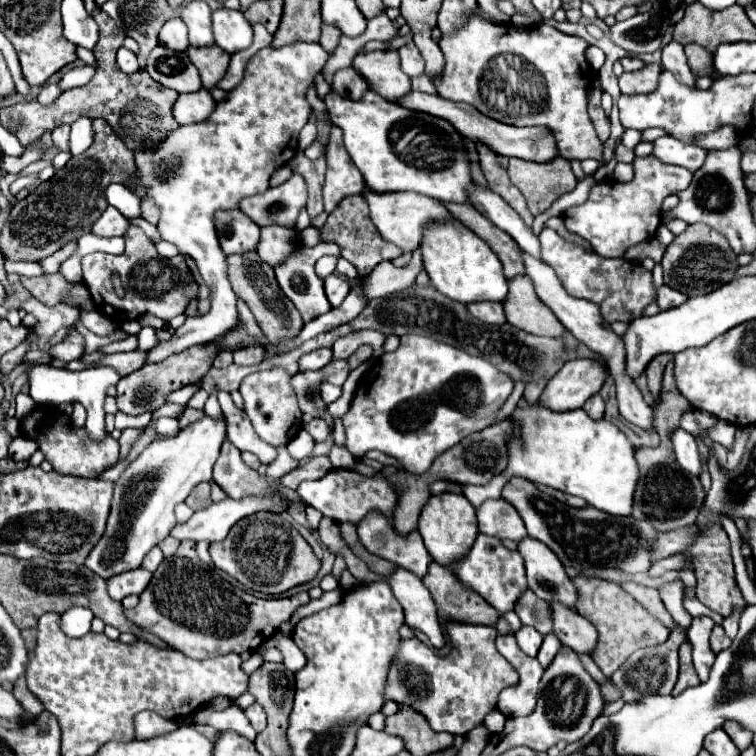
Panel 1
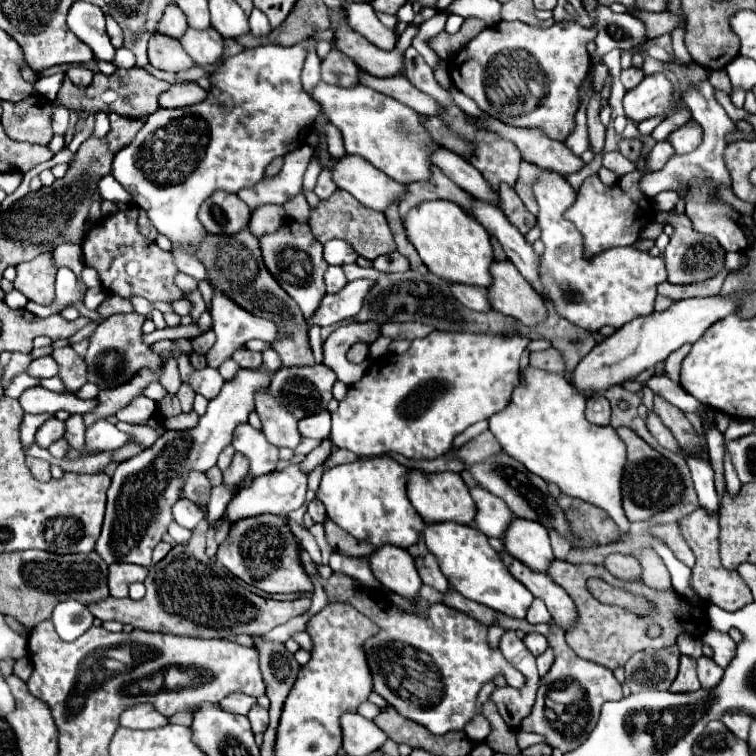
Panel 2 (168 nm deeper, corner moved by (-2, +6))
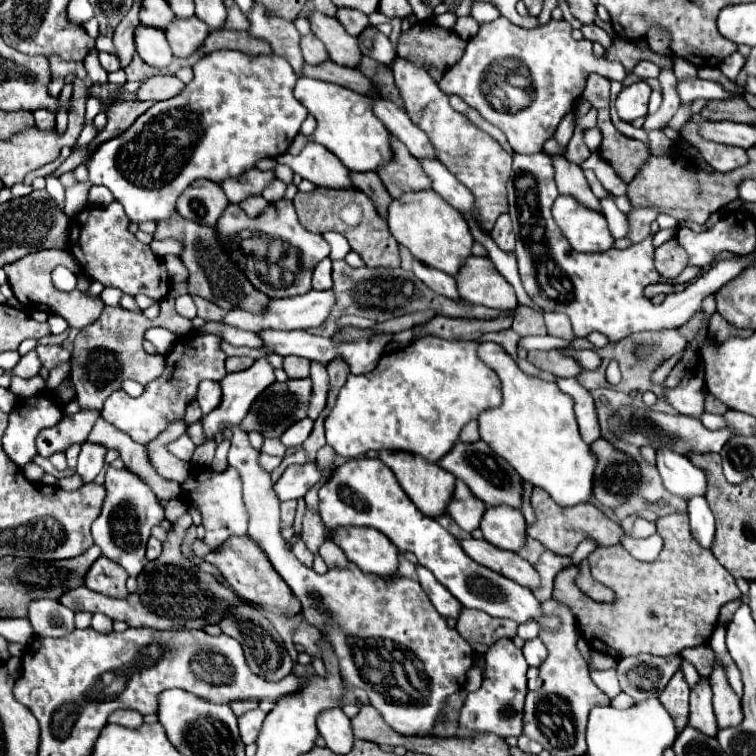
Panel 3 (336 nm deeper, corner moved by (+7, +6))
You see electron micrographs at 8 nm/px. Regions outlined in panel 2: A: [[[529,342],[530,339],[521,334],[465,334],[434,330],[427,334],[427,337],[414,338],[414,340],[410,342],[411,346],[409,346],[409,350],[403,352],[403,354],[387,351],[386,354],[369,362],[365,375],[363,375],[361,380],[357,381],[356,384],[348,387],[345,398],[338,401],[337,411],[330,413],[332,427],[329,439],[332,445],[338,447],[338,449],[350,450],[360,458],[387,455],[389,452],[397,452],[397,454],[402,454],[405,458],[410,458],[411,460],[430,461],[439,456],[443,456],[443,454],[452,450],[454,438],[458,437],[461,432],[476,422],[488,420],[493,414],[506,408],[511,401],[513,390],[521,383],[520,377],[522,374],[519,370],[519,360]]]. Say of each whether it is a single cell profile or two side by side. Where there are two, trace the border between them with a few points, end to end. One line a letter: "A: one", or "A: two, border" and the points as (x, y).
A: one

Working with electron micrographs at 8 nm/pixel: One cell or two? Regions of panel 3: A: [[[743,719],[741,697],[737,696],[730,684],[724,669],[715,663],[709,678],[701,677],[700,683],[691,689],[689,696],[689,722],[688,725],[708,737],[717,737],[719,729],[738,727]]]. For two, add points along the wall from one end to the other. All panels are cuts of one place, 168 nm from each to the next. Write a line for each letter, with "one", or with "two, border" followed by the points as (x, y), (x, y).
A: two, border (707, 678), (712, 693), (713, 713), (719, 728)

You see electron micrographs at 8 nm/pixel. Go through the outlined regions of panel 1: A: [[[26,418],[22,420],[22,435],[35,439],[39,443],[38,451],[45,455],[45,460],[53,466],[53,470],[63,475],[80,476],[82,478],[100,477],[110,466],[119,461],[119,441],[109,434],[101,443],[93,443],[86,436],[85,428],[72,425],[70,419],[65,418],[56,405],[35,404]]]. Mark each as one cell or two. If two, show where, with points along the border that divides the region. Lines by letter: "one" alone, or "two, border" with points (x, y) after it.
A: one

